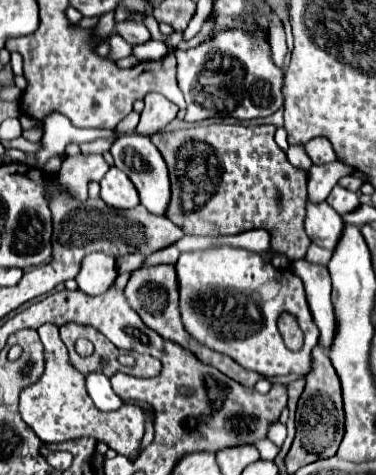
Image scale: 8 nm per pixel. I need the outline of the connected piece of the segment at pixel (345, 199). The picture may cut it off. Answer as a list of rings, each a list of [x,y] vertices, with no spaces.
[[[337,184],[331,190],[331,194],[327,196],[327,204],[333,206],[343,216],[345,212],[351,212],[351,210],[355,210],[359,206],[359,196],[355,192],[347,192],[347,188]]]

